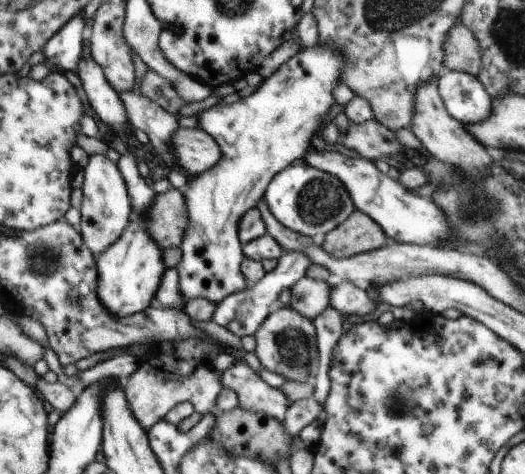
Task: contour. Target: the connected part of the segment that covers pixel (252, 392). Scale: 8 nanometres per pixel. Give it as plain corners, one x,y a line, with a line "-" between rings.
224,349
235,357
231,368
221,374
223,388
232,389
238,397
238,406
245,411
265,413
283,423
292,401
279,388
269,386
245,361
241,351

